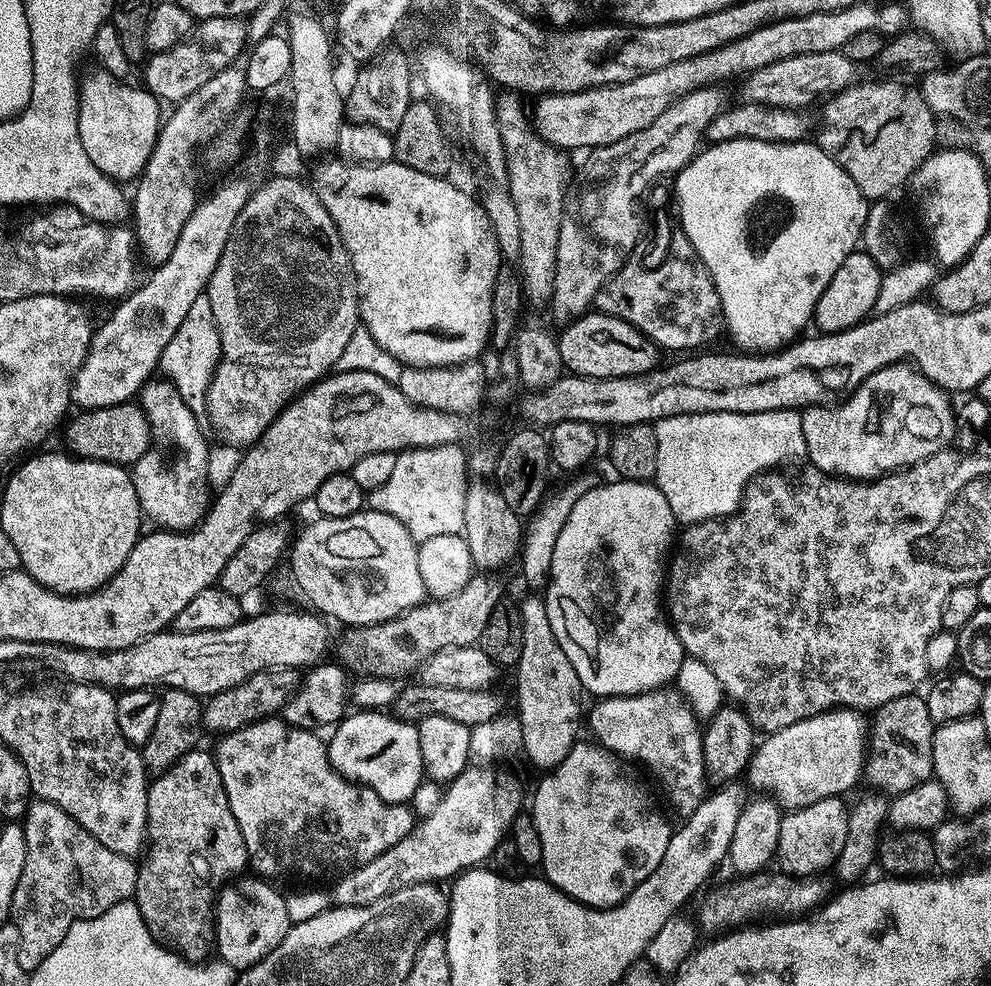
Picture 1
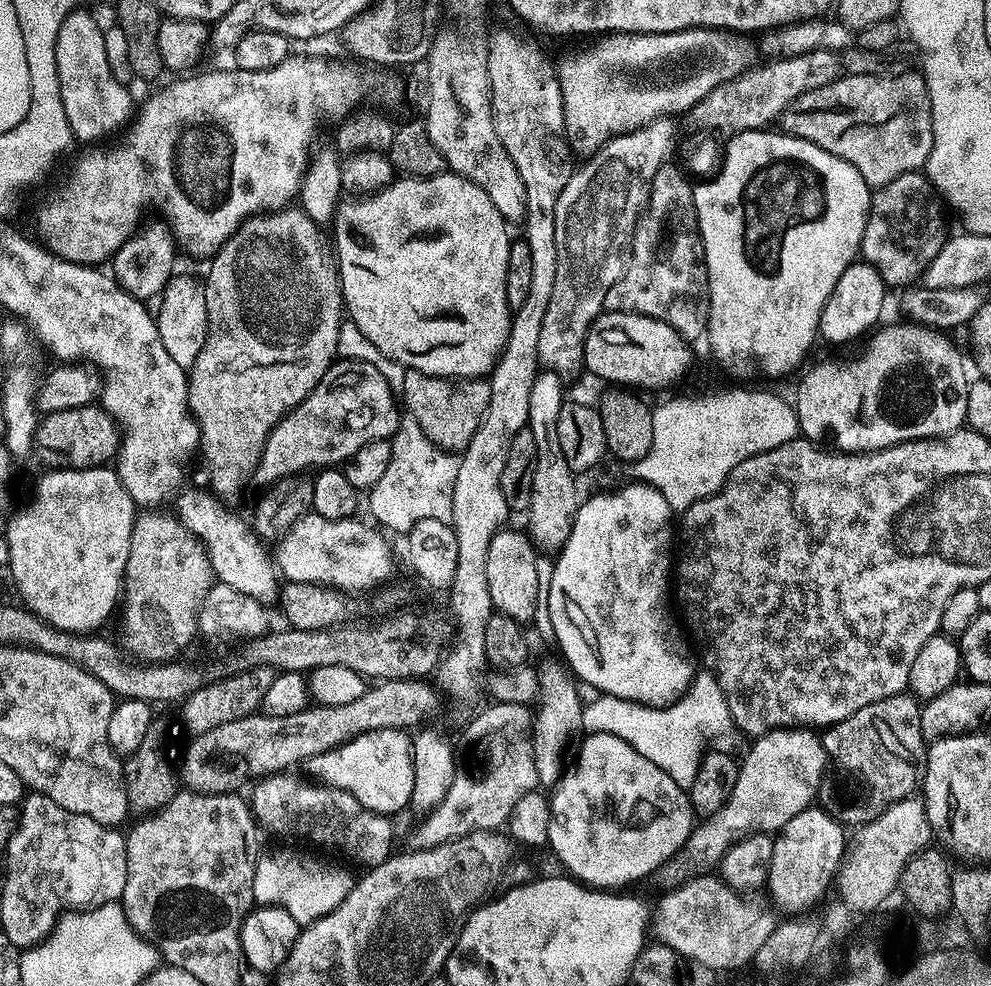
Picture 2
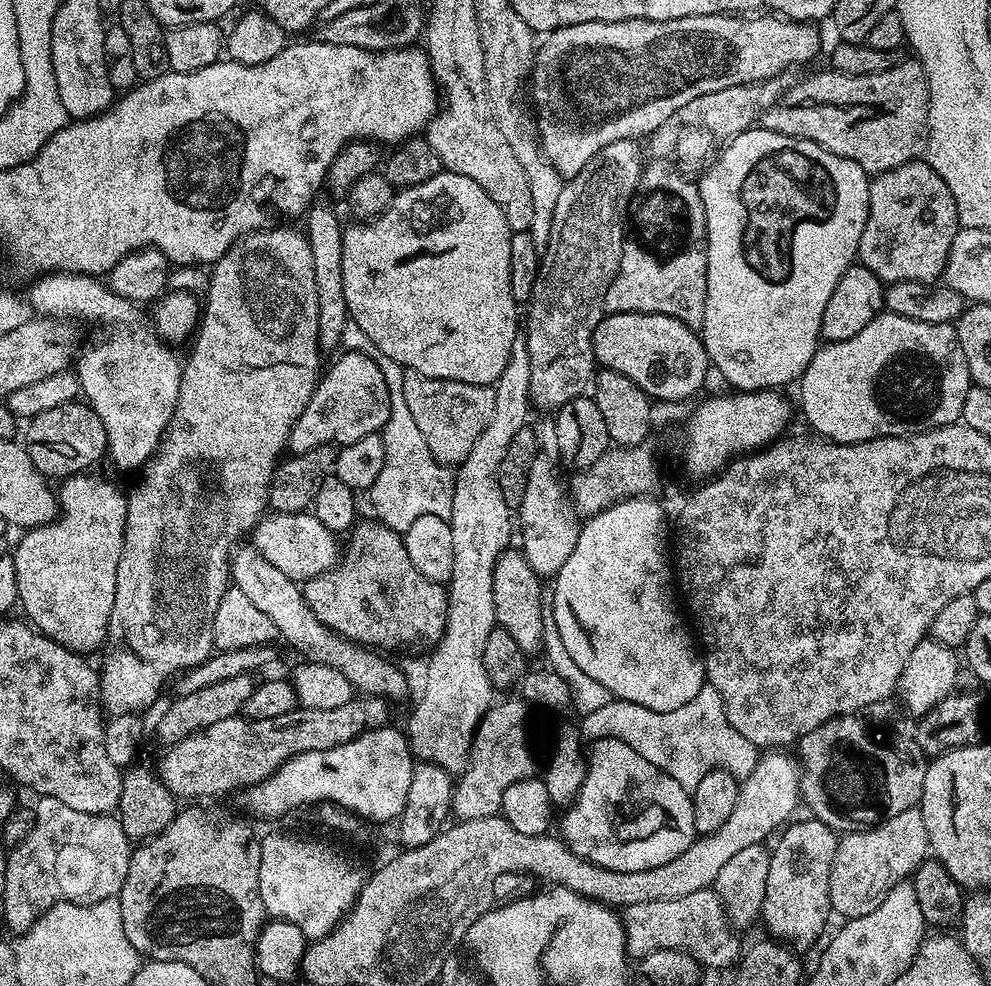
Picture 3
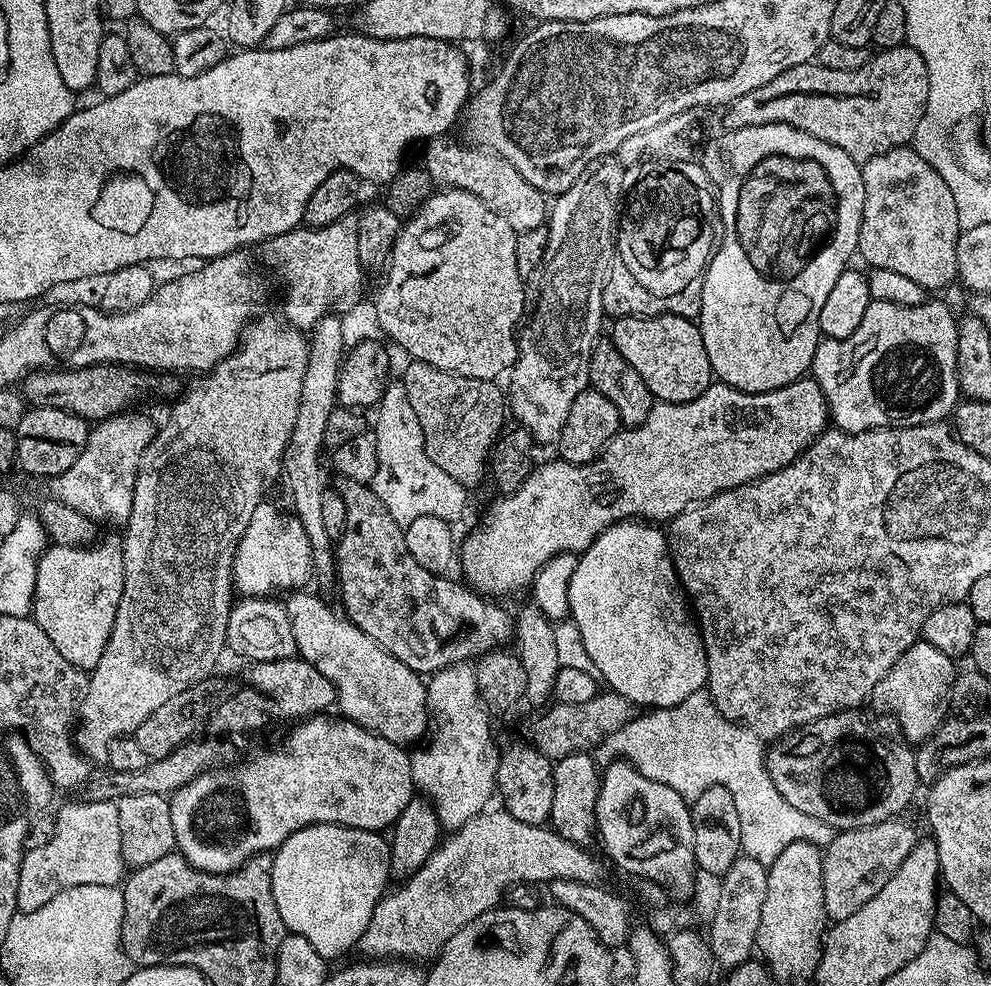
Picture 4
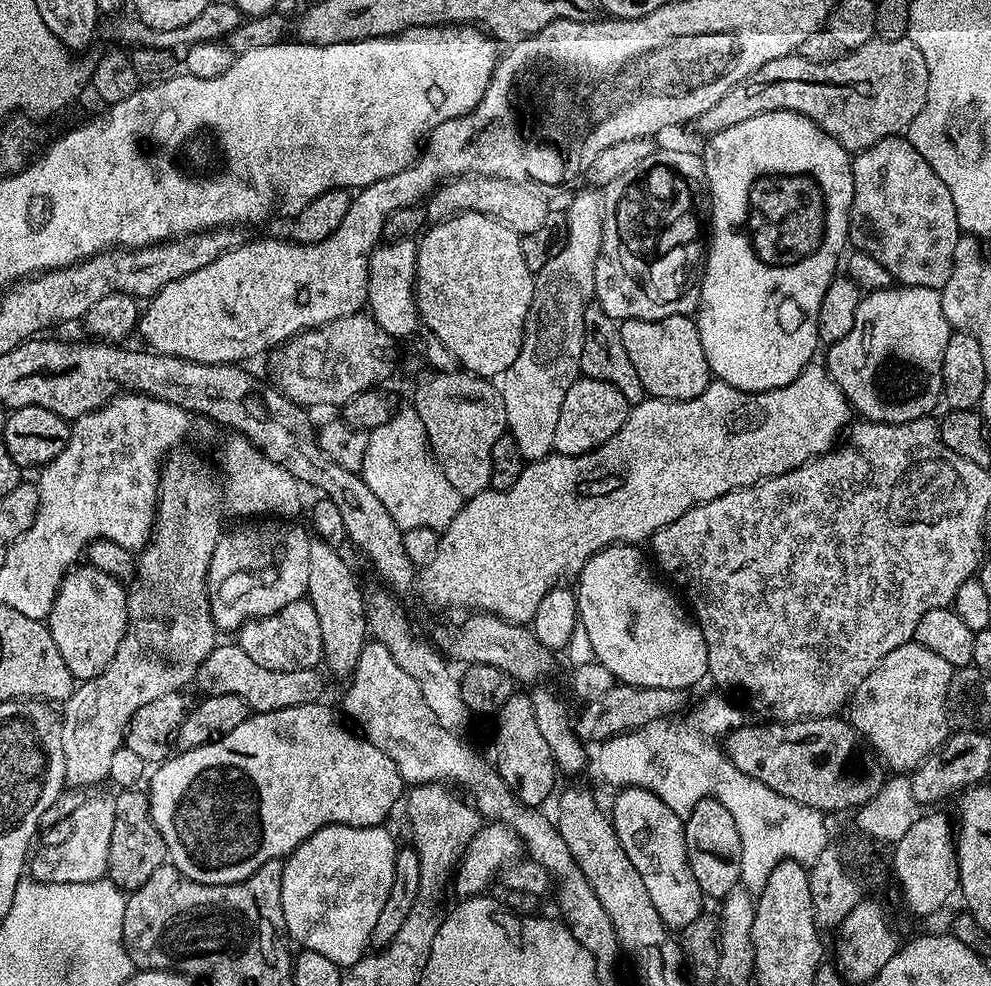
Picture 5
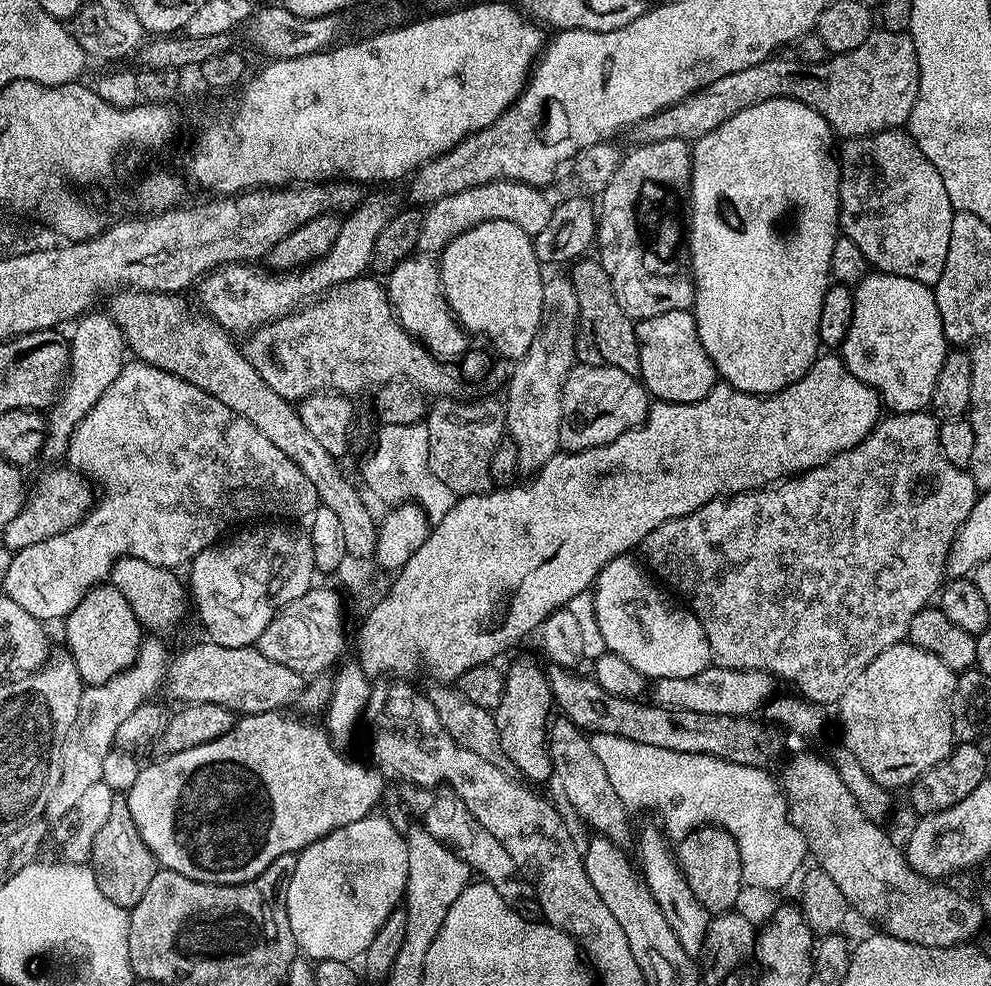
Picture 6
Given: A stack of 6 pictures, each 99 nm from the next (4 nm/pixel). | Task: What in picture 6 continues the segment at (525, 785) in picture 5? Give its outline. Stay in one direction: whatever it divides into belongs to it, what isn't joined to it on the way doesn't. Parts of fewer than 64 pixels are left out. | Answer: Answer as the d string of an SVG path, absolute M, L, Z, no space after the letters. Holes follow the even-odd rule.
M516 660L504 672L504 689L502 690L502 702L498 702L498 706L494 710L496 718L496 729L498 730L498 738L500 745L504 751L505 759L511 762L526 776L527 781L532 780L549 780L553 779L552 759L550 758L550 750L548 749L548 725L550 723L550 715L548 711L553 711L554 701L552 698L552 690L548 682L545 671L533 666L526 660Z

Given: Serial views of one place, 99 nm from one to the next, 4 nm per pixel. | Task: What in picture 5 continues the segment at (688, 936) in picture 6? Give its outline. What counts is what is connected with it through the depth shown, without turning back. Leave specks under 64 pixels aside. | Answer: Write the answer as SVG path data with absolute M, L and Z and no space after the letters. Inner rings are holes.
M626 788L615 793L616 801L610 807L612 825L626 850L626 858L634 862L634 870L642 874L642 882L654 902L654 910L670 930L679 930L690 926L690 922L705 911L706 897L690 870L686 854L684 820L658 794L645 788Z

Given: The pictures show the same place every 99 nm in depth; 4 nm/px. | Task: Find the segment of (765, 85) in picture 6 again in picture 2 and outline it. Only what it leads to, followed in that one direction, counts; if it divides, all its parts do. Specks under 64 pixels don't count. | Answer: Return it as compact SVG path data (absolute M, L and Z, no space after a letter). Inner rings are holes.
M913 70L897 76L849 76L841 75L834 82L818 90L802 94L784 111L782 128L789 136L797 136L806 142L814 142L822 150L850 162L858 174L875 190L894 182L907 172L919 172L928 163L932 149L932 111L930 94L919 71Z

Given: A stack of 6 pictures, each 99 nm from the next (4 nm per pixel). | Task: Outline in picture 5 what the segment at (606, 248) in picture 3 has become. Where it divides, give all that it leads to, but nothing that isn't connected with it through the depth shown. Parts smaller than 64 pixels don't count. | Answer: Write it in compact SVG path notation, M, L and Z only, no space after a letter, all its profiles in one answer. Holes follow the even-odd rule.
M588 186L585 192L580 192L566 207L566 235L563 237L562 243L553 252L550 262L546 262L546 266L542 266L540 272L535 273L536 281L534 282L534 298L530 302L530 310L528 317L524 323L524 337L522 338L522 350L518 350L518 358L514 358L514 366L507 368L499 381L498 387L504 405L506 406L506 422L508 423L508 432L514 438L514 442L518 442L518 450L522 450L525 461L541 460L547 456L553 455L554 452L554 430L558 430L558 418L562 414L562 402L566 398L566 390L570 390L570 386L574 386L576 380L581 379L580 359L582 358L582 346L584 345L584 312L588 308L590 298L595 297L594 290L594 268L598 262L598 254L600 250L600 208L599 199L595 197L596 188Z

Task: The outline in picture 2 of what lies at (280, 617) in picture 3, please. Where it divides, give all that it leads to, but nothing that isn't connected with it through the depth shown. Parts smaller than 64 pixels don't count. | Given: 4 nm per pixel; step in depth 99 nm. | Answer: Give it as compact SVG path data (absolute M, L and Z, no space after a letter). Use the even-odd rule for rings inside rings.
M188 488L181 494L179 523L203 544L212 563L212 575L219 583L234 586L234 590L242 590L242 594L250 594L255 600L271 601L271 596L273 599L278 592L278 568L270 559L269 551L267 554L265 545L247 519L235 516L220 501L223 499L219 495L208 492Z

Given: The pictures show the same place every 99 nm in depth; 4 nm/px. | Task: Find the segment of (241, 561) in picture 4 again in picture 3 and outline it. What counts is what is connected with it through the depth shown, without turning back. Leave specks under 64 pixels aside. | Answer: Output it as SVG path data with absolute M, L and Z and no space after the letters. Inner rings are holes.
M311 511L272 512L265 515L254 529L255 536L254 546L264 555L266 562L270 562L270 566L278 566L278 570L282 570L282 574L286 574L291 580L297 582L303 582L323 572L329 572L338 563L337 533L326 530L326 526L322 526L322 522L318 522L318 518L313 516Z

